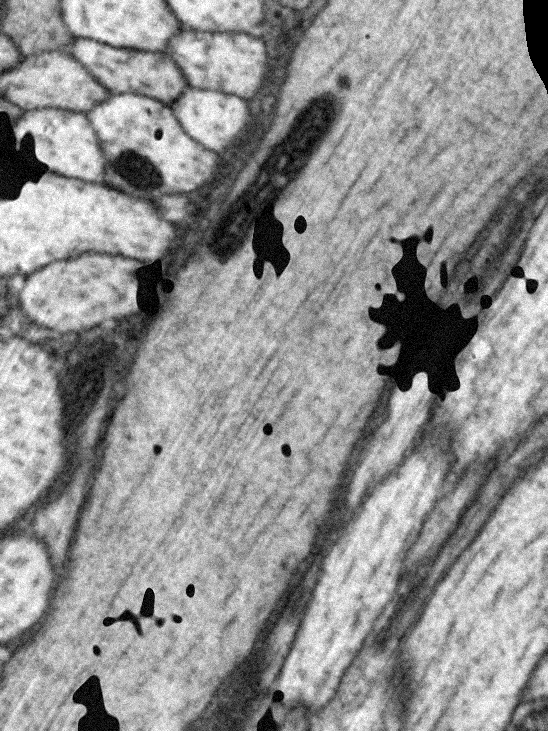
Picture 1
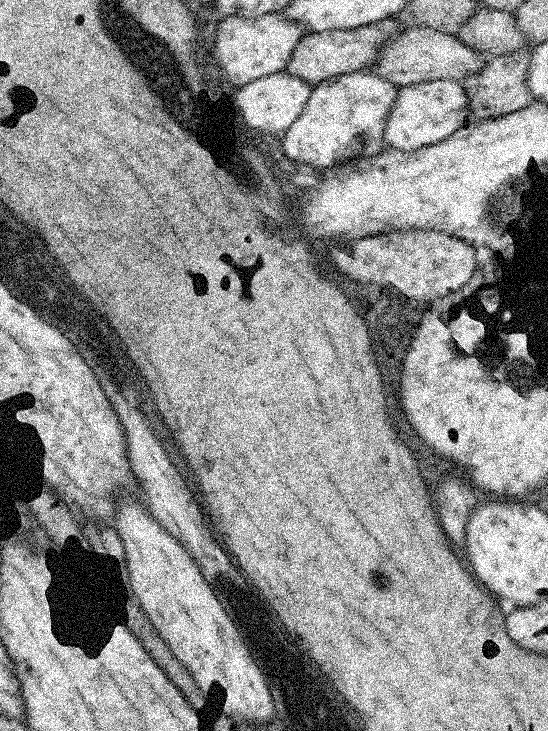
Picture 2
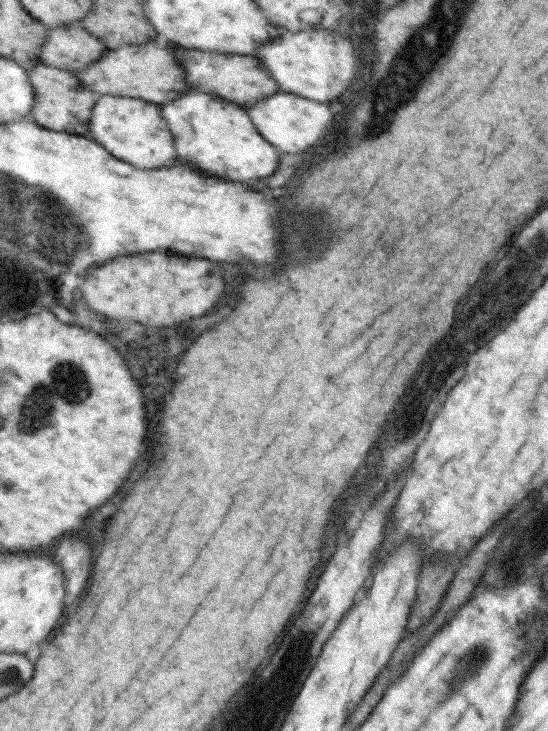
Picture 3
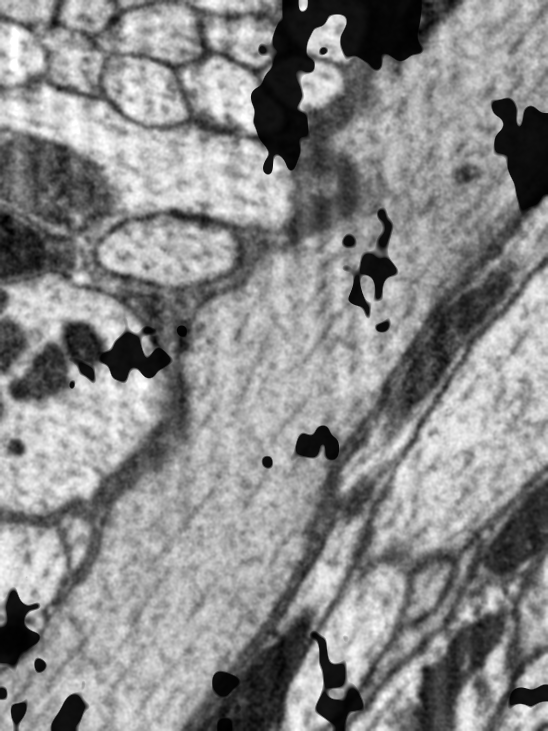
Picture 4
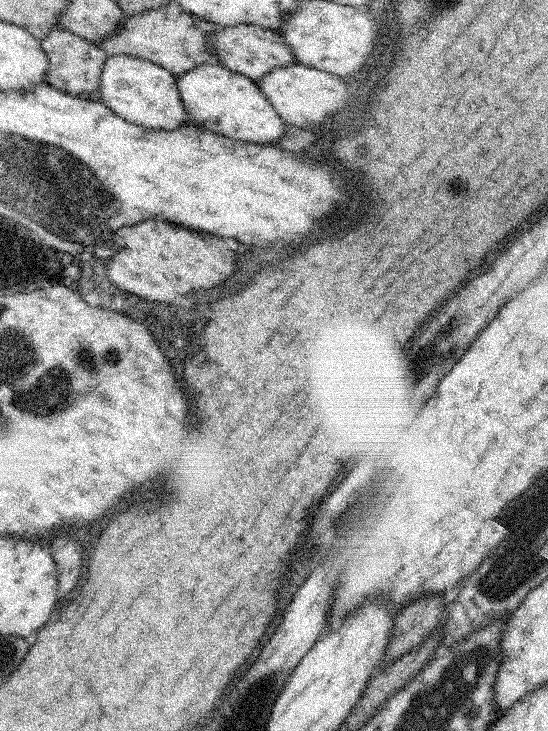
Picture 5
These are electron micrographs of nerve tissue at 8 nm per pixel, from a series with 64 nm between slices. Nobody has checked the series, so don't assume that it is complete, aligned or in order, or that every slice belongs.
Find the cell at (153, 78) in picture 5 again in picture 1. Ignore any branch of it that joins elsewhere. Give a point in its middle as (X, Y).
(57, 142)

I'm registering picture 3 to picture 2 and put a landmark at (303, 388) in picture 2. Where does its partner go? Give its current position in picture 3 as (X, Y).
(231, 427)

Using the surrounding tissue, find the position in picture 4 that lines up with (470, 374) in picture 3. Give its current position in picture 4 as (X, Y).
(471, 355)

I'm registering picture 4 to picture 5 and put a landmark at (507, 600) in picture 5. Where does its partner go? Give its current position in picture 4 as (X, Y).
(514, 572)

